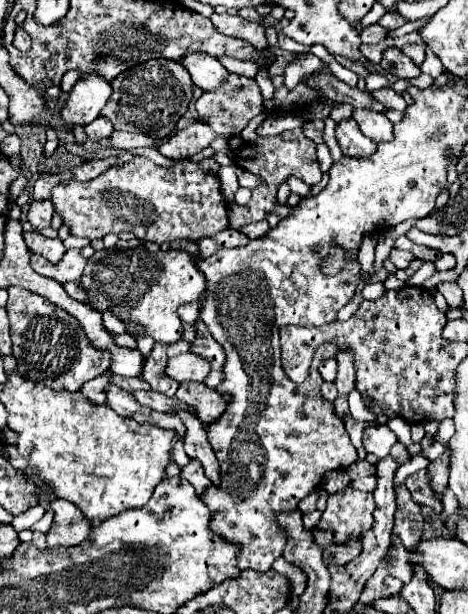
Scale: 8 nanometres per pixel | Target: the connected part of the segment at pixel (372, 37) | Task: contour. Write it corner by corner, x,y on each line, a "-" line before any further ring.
369,25
369,27
365,27
363,29
363,33
361,33
361,41
365,44
377,44
381,39
385,39
387,37
387,29
383,29
381,25

